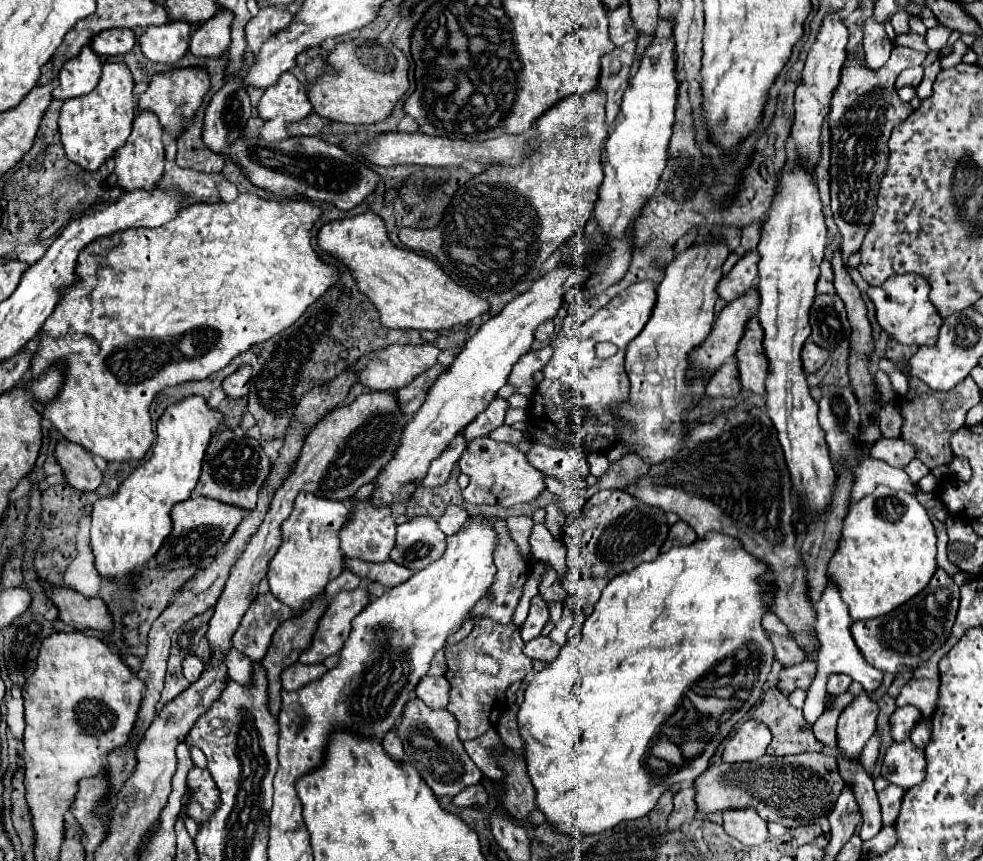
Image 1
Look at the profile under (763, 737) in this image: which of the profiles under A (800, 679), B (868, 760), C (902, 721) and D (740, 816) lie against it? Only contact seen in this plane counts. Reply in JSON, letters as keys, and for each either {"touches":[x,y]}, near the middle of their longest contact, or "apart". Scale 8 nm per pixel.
{"A":"apart","B":"apart","C":"apart","D":"apart"}

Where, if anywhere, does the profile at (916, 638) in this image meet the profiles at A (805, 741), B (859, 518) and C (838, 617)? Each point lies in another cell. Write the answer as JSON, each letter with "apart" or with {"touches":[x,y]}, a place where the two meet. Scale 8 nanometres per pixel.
{"A":"apart","B":{"touches":[901,603]},"C":{"touches":[861,651]}}

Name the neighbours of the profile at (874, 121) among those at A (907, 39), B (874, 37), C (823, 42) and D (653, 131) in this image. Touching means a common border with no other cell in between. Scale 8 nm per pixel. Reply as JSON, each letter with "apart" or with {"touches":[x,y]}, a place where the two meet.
{"A":{"touches":[912,49]},"B":{"touches":[879,67]},"C":{"touches":[837,85]},"D":"apart"}

